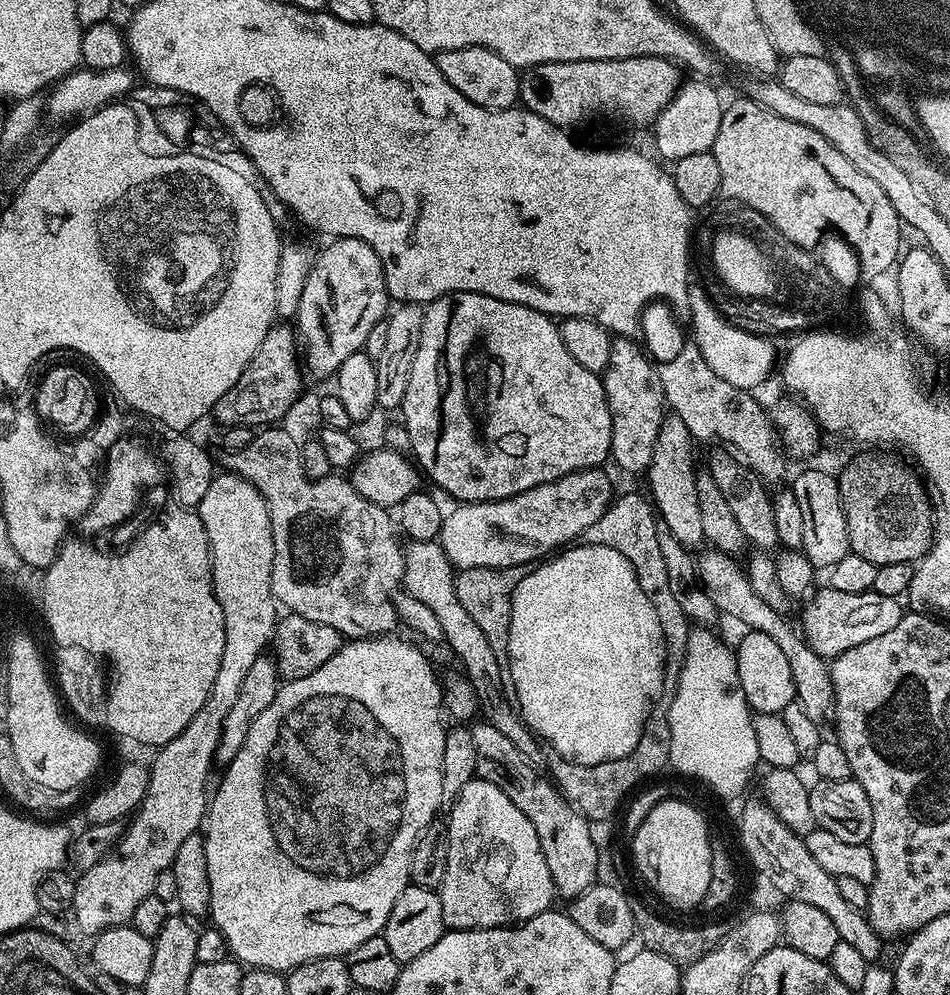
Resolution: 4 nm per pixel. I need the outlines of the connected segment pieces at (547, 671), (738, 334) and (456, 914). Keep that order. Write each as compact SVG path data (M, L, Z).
M580 542L575 546L568 546L557 551L543 562L537 563L531 570L525 571L520 581L516 583L516 589L512 595L506 672L510 677L510 688L514 693L521 720L532 733L546 744L548 742L550 744L548 746L566 760L576 764L596 765L598 762L614 761L632 753L641 738L649 714L657 701L661 699L660 691L664 688L664 680L666 681L664 631L658 622L658 614L654 614L654 606L650 606L650 598L638 582L634 566L630 566L630 562L626 562L626 558L622 558L622 554L618 554L618 550L614 550L609 544Z
M691 285L688 289L688 297L691 314L688 324L692 327L690 334L700 348L704 360L708 362L708 366L732 386L749 392L756 390L756 387L765 382L776 360L774 346L768 341L771 339L750 332L725 319L701 285Z
M479 778L466 782L447 816L448 857L438 889L445 929L515 926L553 907L556 887L552 885L550 866L546 866L538 834L530 818L526 818L526 814L522 814L522 810L518 810L502 790L498 790L498 786Z

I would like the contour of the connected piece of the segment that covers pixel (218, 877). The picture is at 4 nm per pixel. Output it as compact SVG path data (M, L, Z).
M389 634L374 636L367 640L349 639L347 642L341 643L334 658L330 658L330 662L318 666L318 670L314 670L314 674L306 674L306 678L281 683L280 689L276 691L274 702L270 702L270 706L266 706L266 710L262 710L262 714L258 714L258 718L254 718L254 722L250 726L250 734L246 734L246 742L242 742L242 750L238 750L236 757L223 769L224 777L221 778L220 785L217 788L215 785L214 791L211 793L206 813L206 827L202 832L206 846L206 870L210 873L210 906L208 907L210 920L215 928L224 935L227 951L241 965L247 966L249 969L265 968L267 972L287 974L298 966L302 966L306 962L314 962L318 958L347 957L349 952L362 946L362 942L383 933L386 922L390 918L390 910L394 910L394 902L398 902L398 898L410 886L410 862L412 852L416 849L416 841L420 839L421 832L425 832L437 819L436 812L441 811L442 750L446 746L444 737L446 723L444 724L445 717L442 715L442 690L437 669L432 669L432 664L422 649L415 648L410 641L399 640L398 637L399 635Z

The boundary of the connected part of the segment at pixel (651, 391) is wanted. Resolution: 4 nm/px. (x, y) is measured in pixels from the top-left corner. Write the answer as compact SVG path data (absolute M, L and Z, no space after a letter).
M616 338L612 341L610 362L602 373L602 379L612 423L611 463L616 463L624 472L647 473L654 458L658 430L666 415L664 392L657 369L635 339Z

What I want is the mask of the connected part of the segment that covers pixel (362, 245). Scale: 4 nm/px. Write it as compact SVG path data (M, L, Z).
M345 236L325 244L328 245L320 253L315 253L310 278L306 278L302 302L298 302L294 317L303 367L316 380L335 377L342 362L363 349L370 330L381 324L390 311L390 286L372 247L358 238Z

